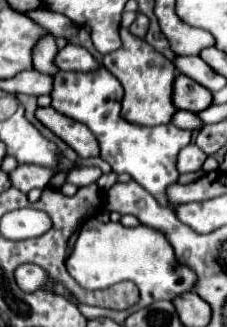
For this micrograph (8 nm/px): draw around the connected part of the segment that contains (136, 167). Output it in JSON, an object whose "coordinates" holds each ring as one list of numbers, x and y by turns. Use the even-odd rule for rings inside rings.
{"coordinates":[[104,65,88,73,56,73,54,89,50,93,52,107,58,113,84,123,96,135,102,149,102,159,110,163,114,173,128,173,160,203,166,203,166,187,178,181,176,155,190,143,192,133,174,125,142,127,124,121,120,117,123,95,122,85]]}

